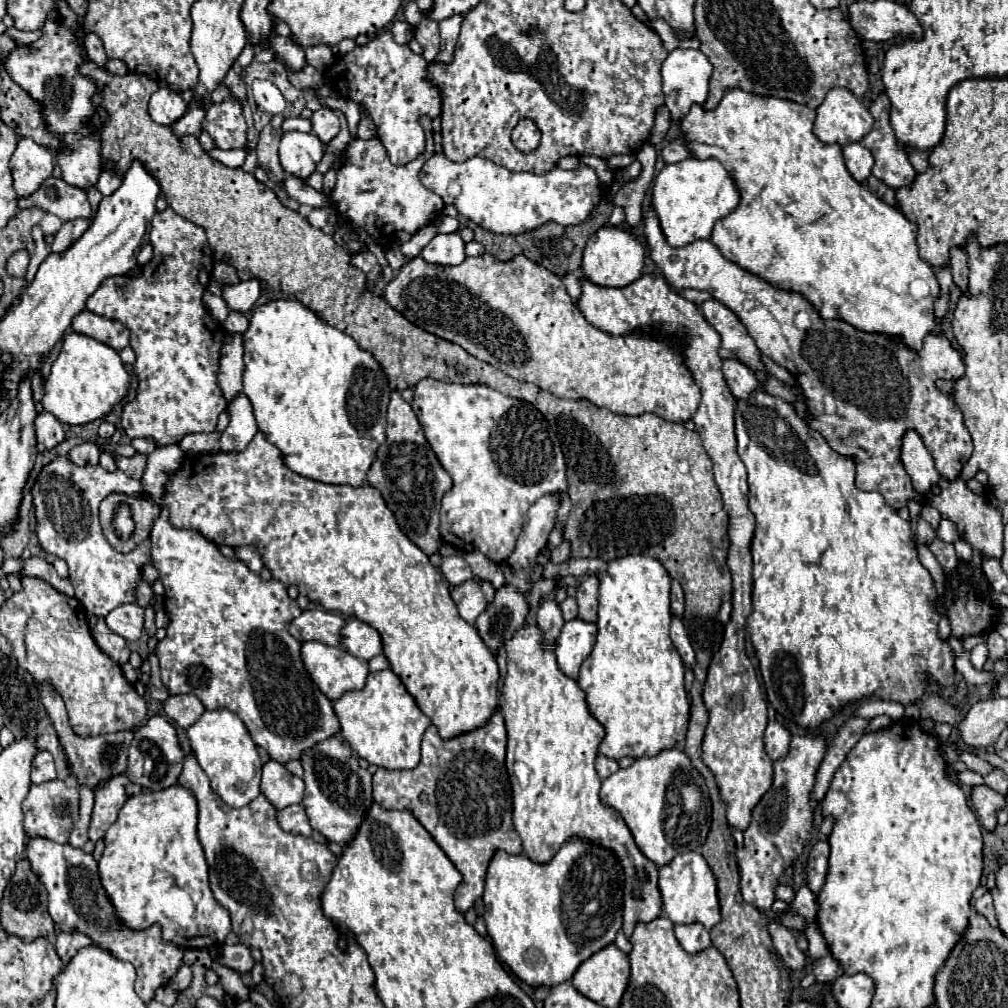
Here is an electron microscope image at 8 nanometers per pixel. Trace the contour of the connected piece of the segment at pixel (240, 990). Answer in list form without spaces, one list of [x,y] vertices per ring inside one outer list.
[[[213,963],[213,969],[219,975],[219,981],[221,981],[221,985],[223,985],[223,989],[225,989],[227,995],[231,995],[235,1001],[245,1001],[247,999],[249,989],[243,985],[241,977],[235,971],[231,971],[227,967],[221,967],[217,963]]]

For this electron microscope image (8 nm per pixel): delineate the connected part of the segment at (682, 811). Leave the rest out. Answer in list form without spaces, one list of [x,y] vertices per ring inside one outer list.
[[[667,749],[657,753],[655,757],[639,757],[631,767],[619,769],[617,773],[609,775],[601,785],[601,803],[619,811],[623,821],[627,823],[629,831],[633,833],[633,839],[641,853],[651,859],[653,863],[667,865],[671,859],[685,851],[697,851],[709,831],[711,825],[711,799],[705,785],[705,779],[699,775],[699,771],[691,765],[689,757],[679,749]]]

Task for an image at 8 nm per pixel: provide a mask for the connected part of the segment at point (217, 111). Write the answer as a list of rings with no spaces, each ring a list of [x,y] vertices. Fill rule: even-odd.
[[[231,67],[223,79],[223,85],[231,91],[231,97],[223,103],[215,103],[213,107],[205,109],[203,131],[207,131],[219,149],[237,149],[245,147],[247,143],[247,125],[243,119],[241,101],[247,99],[245,83],[241,81],[239,73]]]

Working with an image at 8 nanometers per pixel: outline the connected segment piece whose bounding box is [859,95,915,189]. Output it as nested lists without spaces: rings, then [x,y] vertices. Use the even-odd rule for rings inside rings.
[[[879,95],[879,99],[869,107],[869,111],[875,119],[875,125],[859,143],[867,147],[875,157],[873,175],[891,189],[911,185],[915,181],[915,171],[907,159],[907,153],[895,141],[893,129],[889,125],[887,97]]]

